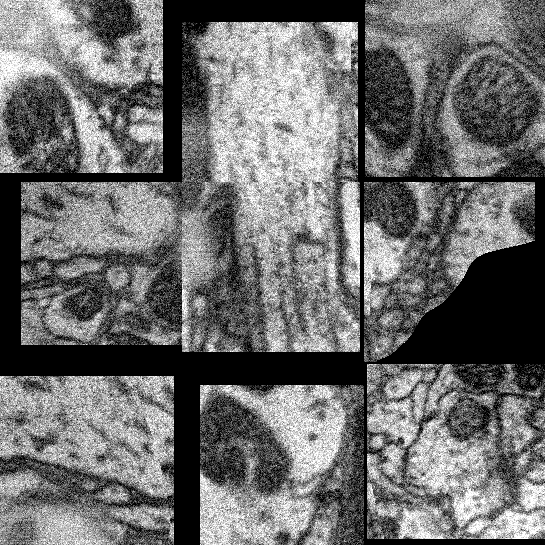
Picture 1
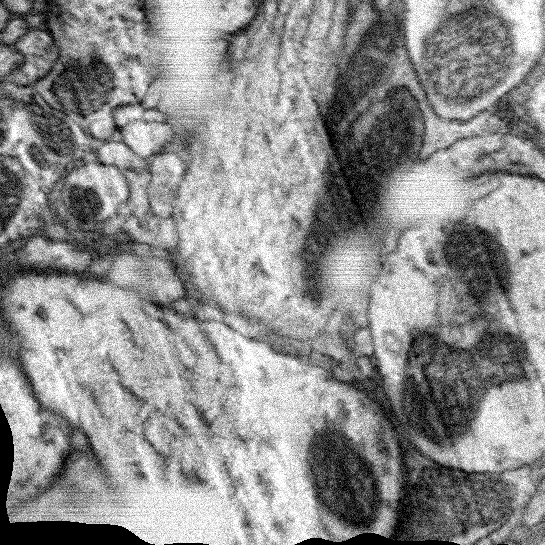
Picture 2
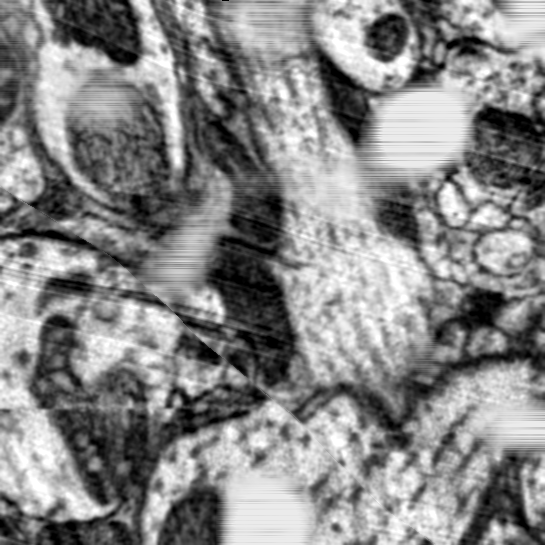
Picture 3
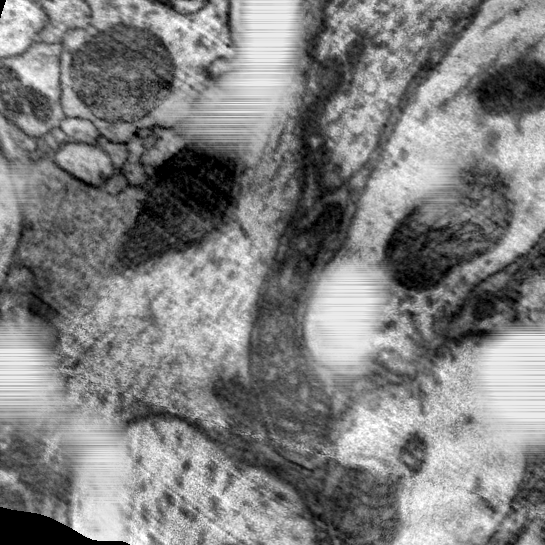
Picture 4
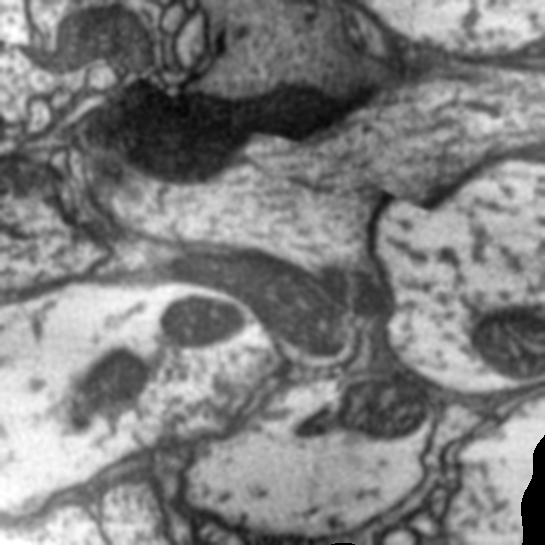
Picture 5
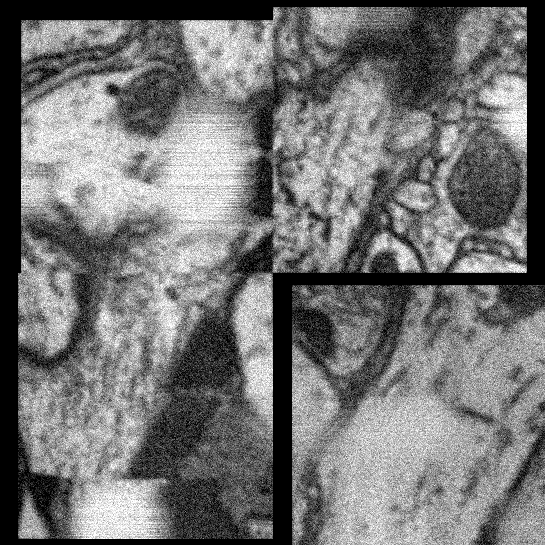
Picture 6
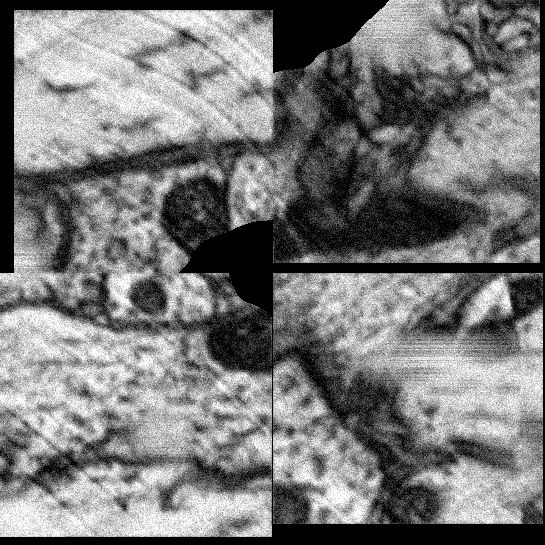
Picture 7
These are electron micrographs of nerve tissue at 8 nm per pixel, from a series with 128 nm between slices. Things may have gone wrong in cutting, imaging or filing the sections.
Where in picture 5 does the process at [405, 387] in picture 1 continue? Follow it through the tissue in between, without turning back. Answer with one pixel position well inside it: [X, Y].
[174, 17]

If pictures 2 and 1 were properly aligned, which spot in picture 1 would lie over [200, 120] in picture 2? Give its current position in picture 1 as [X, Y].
[347, 123]

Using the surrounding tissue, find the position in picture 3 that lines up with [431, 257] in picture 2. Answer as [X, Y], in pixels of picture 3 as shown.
[117, 291]

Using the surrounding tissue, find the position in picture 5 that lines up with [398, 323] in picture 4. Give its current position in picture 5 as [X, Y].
[183, 379]

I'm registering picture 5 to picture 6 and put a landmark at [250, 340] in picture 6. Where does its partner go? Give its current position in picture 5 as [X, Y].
[458, 44]

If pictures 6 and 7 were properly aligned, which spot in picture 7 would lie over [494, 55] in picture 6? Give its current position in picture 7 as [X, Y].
[425, 89]

